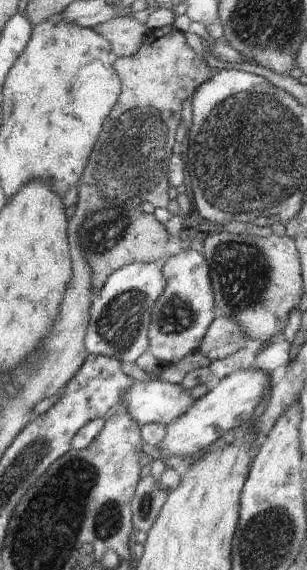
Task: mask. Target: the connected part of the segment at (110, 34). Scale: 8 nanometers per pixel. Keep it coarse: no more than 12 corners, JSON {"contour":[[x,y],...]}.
{"contour":[[126,16],[92,29],[118,58],[136,53],[150,32]]}

